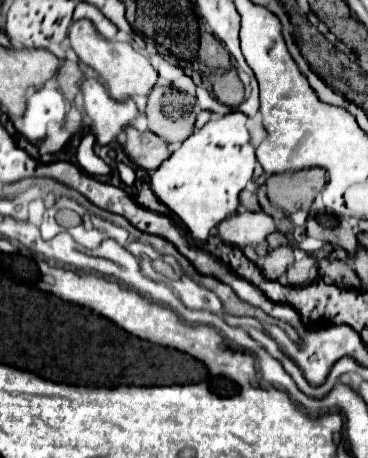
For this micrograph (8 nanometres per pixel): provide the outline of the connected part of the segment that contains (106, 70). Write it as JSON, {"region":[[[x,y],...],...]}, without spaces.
{"region":[[[89,20],[73,22],[69,30],[69,46],[75,50],[75,54],[79,56],[83,64],[91,66],[103,78],[111,98],[119,102],[123,102],[125,98],[133,98],[133,96],[147,96],[157,82],[157,72],[153,70],[153,66],[141,52],[133,50],[125,42],[105,40]]]}

